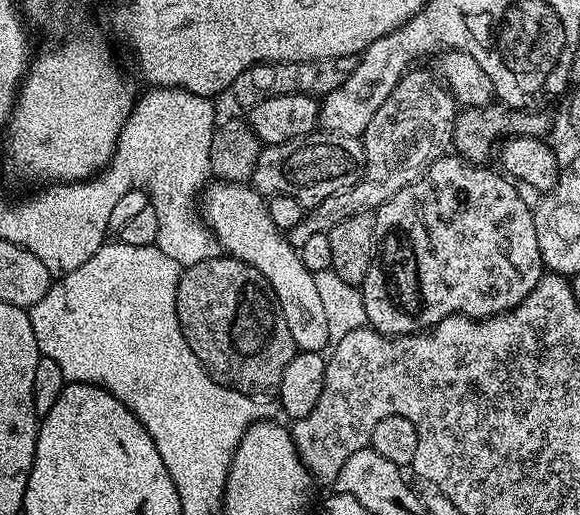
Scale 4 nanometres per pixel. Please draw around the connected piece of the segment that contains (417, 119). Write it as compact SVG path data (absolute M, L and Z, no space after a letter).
M411 68L396 83L392 95L380 103L372 123L361 135L364 157L364 172L358 182L328 199L309 206L303 212L300 223L288 231L291 245L300 247L311 235L329 233L336 223L344 223L357 213L378 210L396 191L400 191L417 177L421 177L433 161L437 161L451 148L454 137L456 102L454 94L446 88L437 76L426 69Z

